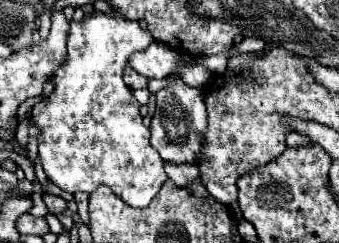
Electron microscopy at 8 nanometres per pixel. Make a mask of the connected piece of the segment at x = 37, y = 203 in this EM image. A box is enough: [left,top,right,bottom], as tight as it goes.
[29,180,48,217]

